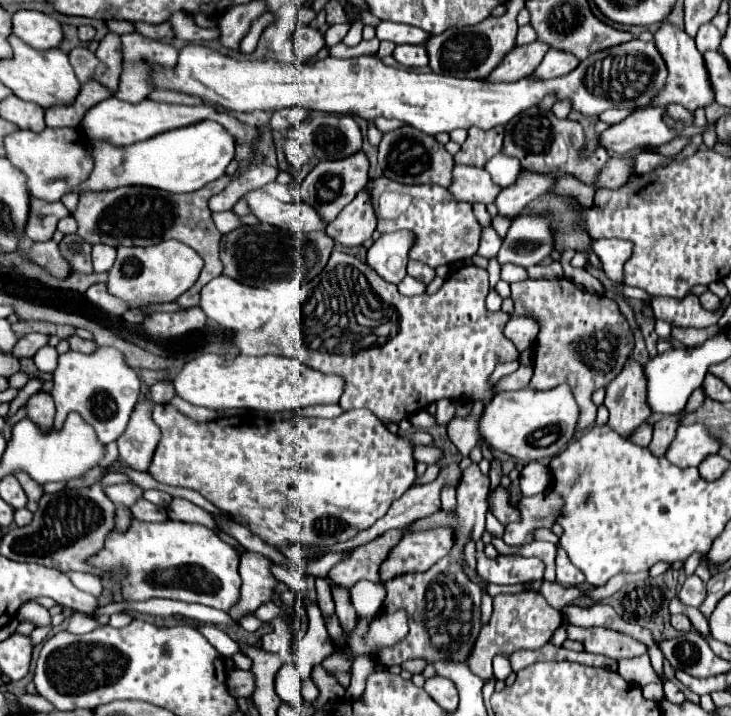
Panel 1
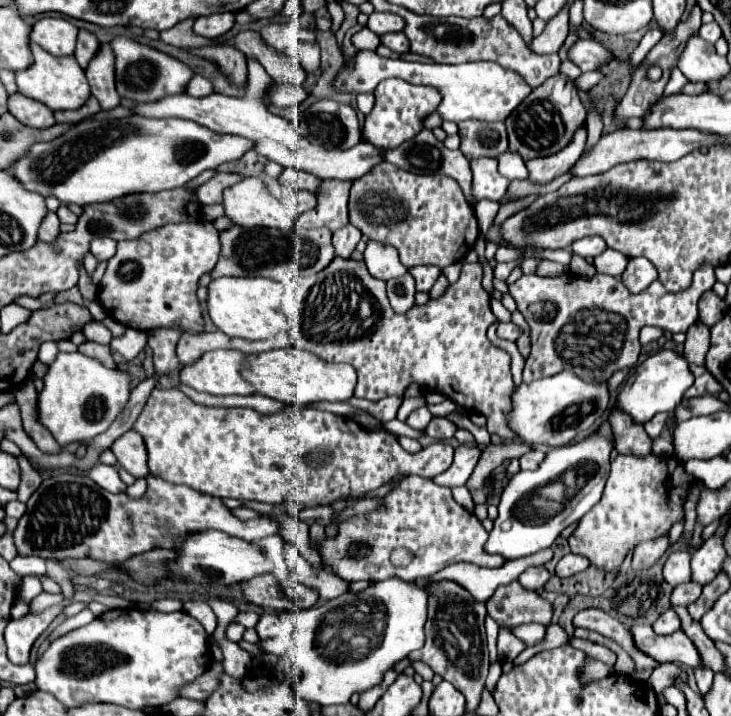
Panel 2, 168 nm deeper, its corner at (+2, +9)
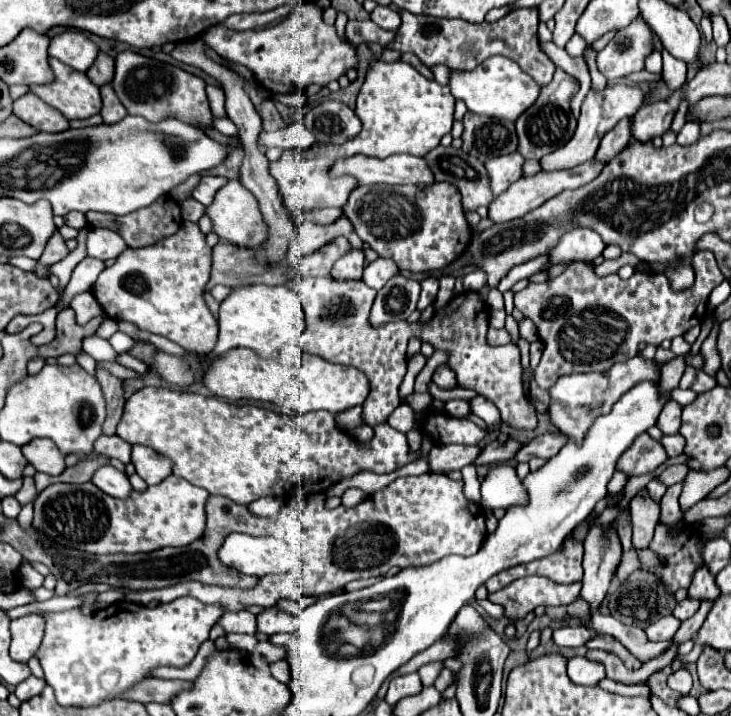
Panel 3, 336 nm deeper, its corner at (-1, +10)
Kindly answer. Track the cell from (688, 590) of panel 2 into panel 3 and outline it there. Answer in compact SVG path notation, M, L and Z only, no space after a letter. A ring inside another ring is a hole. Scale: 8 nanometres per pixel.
M686 597L682 603L676 605L676 609L674 609L672 615L674 615L678 621L686 621L688 617L692 617L692 615L698 611L698 605L700 605L700 601L692 601L690 597Z

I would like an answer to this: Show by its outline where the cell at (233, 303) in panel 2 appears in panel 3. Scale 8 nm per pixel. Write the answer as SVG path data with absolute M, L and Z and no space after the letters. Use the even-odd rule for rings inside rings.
M250 285L244 289L234 289L228 299L220 305L218 317L220 333L218 343L212 353L222 355L236 347L246 347L258 353L260 357L272 357L284 345L294 343L306 329L304 309L296 297L296 293L284 285Z

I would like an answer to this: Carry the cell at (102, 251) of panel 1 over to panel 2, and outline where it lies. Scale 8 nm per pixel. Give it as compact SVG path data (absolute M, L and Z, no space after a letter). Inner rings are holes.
M95 238L91 242L91 254L99 262L103 262L103 260L109 260L115 254L115 246L117 246L117 242L113 238Z

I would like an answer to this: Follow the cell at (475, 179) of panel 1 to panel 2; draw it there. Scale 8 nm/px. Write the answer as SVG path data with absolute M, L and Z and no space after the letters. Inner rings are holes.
M495 158L471 160L471 172L473 172L471 196L475 200L489 198L489 200L499 202L505 196L509 180L497 172L497 160Z

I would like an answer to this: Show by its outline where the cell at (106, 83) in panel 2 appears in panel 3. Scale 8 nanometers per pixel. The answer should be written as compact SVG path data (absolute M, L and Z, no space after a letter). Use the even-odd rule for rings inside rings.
M104 85L104 89L100 89L100 93L102 93L102 101L104 101L104 107L102 107L100 115L102 115L106 125L112 125L112 123L116 123L116 121L120 121L128 115L124 105L120 103L120 99L116 97L116 93L110 85Z

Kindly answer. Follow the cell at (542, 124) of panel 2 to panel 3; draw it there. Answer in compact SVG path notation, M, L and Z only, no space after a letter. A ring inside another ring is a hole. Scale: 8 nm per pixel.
M556 69L554 79L542 87L538 101L526 113L520 115L520 119L516 121L516 133L518 133L518 153L524 159L534 159L534 157L540 159L570 141L576 129L576 119L570 111L570 99L576 93L576 89L578 89L578 81L568 73L564 73L562 69Z

